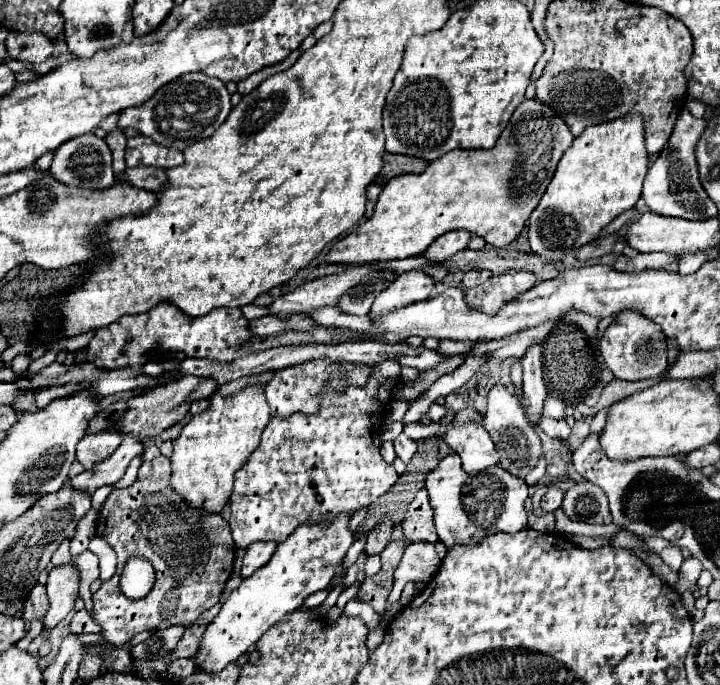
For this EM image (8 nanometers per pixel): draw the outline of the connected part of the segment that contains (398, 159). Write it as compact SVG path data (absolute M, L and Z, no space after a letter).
M386 154L384 156L384 168L380 172L380 178L386 182L402 172L422 172L428 166L428 162L420 158L408 158L400 154Z

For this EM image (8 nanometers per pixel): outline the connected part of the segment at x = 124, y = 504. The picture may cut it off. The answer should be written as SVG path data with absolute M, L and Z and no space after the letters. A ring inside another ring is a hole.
M158 456L150 462L144 460L138 470L136 482L124 490L114 490L98 512L96 532L116 550L118 570L116 570L114 578L104 582L100 586L100 590L92 596L92 618L102 628L104 638L114 646L124 646L126 642L130 642L134 638L134 634L144 632L144 630L154 632L154 630L168 628L172 624L182 624L182 626L194 624L194 620L204 610L212 608L218 602L228 578L232 576L236 546L230 536L228 522L220 514L204 514L204 510L196 510L196 508L188 506L180 498L180 494L174 494L174 490L168 486L170 472L172 472L172 464L170 464L170 458L166 458L166 456ZM132 556L142 556L142 558L150 560L150 564L156 572L154 588L144 598L138 598L138 600L128 598L120 590L120 576L122 576L124 564Z

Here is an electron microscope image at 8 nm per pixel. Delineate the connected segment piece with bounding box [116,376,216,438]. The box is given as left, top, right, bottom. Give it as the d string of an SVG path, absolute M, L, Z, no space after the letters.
M182 376L182 378L176 378L172 382L156 386L152 390L142 392L136 398L132 398L128 402L126 414L118 420L116 428L122 434L136 434L140 438L160 436L166 428L174 426L176 422L180 422L186 416L190 402L200 400L200 398L208 398L214 390L216 390L216 382L212 382L210 378L200 378L200 376Z

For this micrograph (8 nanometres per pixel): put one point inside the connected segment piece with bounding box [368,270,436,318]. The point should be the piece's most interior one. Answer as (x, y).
(413, 286)

